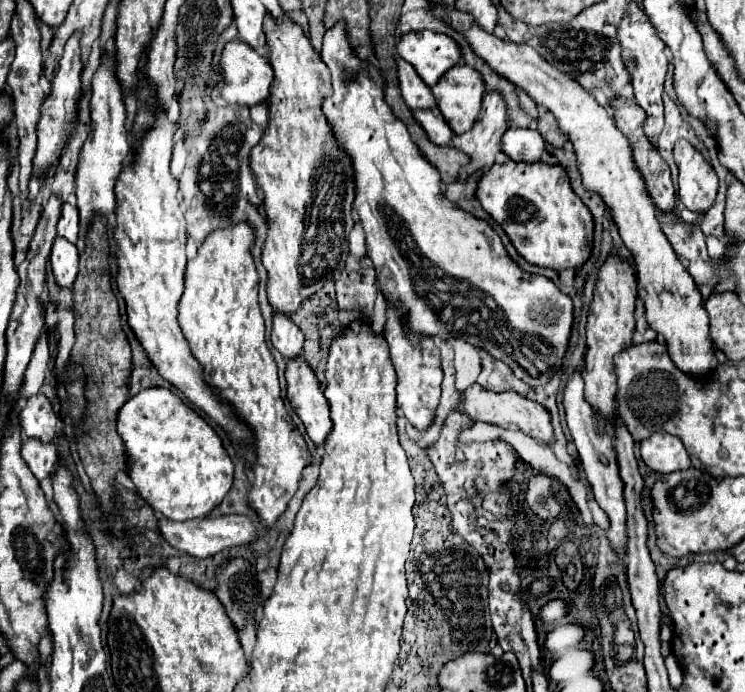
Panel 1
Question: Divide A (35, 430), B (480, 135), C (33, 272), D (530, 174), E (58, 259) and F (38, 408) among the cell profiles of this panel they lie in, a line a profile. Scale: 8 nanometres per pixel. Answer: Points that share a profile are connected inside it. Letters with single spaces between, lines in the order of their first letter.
A F
B
C
D
E

